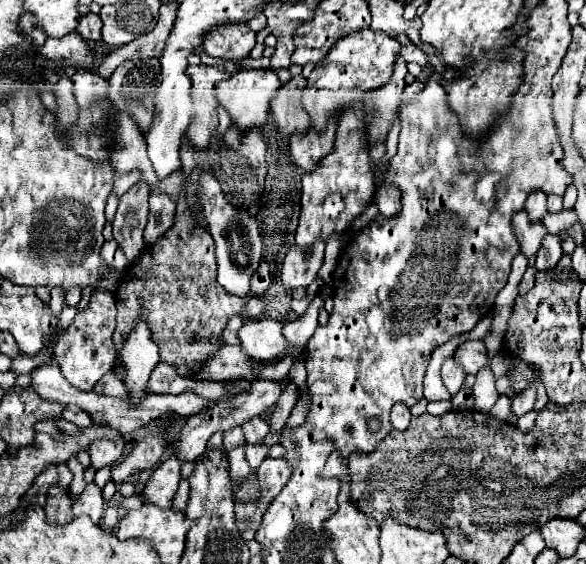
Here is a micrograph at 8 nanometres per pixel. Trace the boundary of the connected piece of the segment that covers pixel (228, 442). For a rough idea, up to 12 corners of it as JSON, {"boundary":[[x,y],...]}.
{"boundary":[[227,431],[223,447],[235,449],[245,445],[243,431]]}

